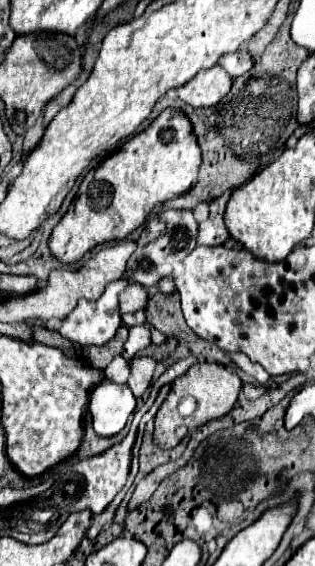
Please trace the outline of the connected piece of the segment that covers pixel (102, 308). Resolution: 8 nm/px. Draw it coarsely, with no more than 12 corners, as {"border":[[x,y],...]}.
{"border":[[127,280],[99,300],[81,300],[59,334],[81,346],[107,344],[121,326],[115,308]]}

